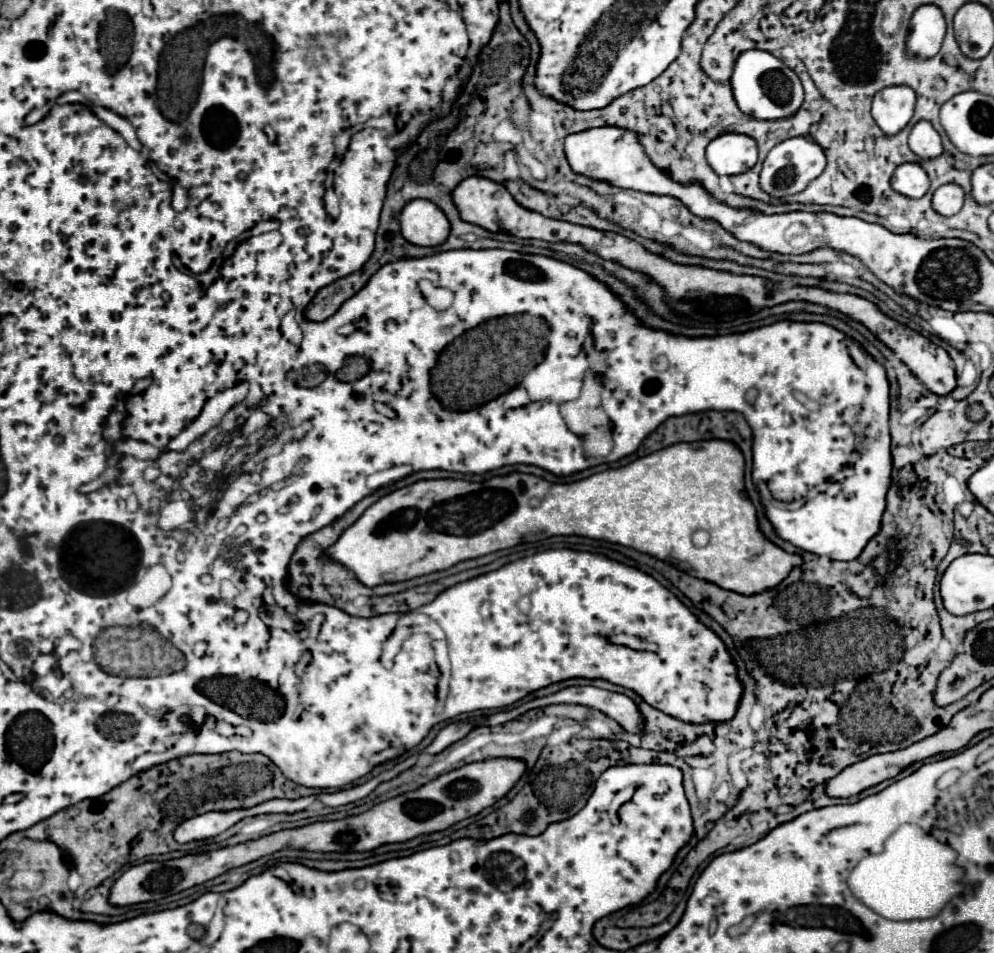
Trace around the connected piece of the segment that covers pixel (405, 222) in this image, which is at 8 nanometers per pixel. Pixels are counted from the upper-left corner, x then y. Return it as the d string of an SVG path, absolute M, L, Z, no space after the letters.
M413 199L401 211L401 235L419 247L437 247L447 241L451 223L445 213L427 199Z

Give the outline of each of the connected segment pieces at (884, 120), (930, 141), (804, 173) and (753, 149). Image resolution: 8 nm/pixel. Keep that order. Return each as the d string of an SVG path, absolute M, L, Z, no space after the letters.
M891 85L875 93L873 119L887 133L899 133L911 119L915 107L915 91L907 85Z
M917 121L909 133L909 147L921 159L931 159L941 155L941 137L929 121Z
M791 137L785 139L783 143L775 145L769 153L767 159L763 161L763 171L761 171L761 187L767 191L771 197L785 197L791 193L803 191L813 179L817 179L827 165L825 151L819 143L811 141L809 137Z
M723 133L707 147L707 161L717 175L735 175L757 163L757 141L743 133Z

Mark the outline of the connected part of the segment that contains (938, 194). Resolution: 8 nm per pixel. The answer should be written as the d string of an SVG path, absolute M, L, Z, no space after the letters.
M947 183L933 193L933 209L947 217L959 213L963 207L963 201L965 201L965 193L955 183Z

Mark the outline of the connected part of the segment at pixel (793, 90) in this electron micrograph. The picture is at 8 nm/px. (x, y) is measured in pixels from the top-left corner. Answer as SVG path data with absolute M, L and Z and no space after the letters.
M747 49L739 53L731 73L731 89L737 107L755 119L787 117L793 115L803 103L803 87L797 73L773 53L761 49Z

